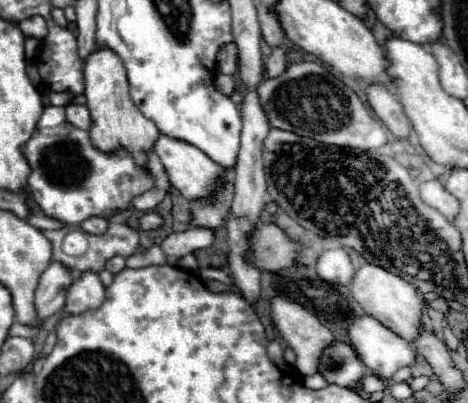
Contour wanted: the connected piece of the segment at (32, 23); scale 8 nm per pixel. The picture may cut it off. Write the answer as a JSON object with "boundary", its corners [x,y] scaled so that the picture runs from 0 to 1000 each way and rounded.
{"boundary":[[[62,42],[53,52],[41,52],[41,72],[49,77],[53,92],[75,92],[75,97],[96,97],[100,92],[100,52],[92,42]]]}

